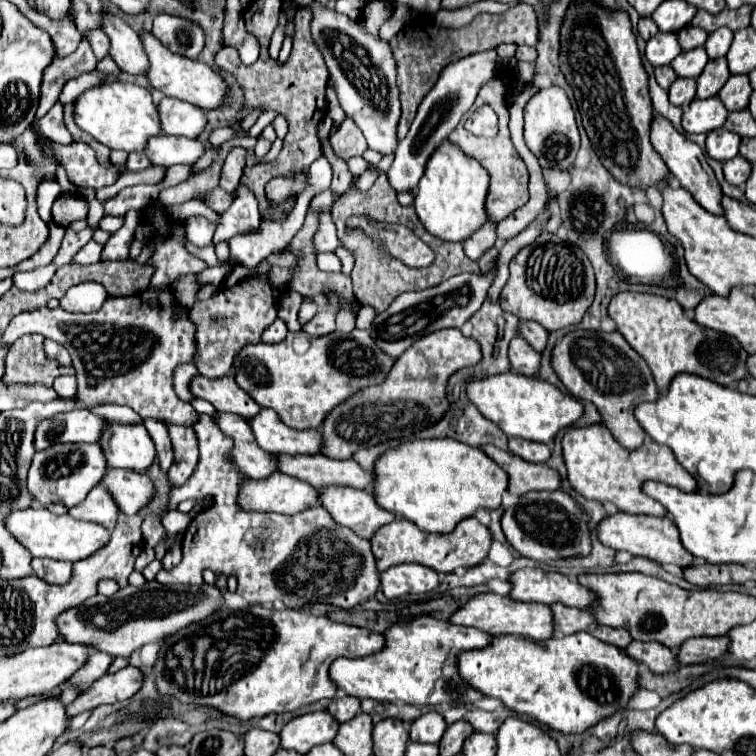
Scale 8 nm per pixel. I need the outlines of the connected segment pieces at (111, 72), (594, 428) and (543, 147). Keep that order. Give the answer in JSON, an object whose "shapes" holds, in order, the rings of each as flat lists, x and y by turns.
{"shapes":[[[106,56,104,60,100,60,100,62,96,64,96,70,100,70,102,74,106,74,106,76,110,76,110,78,114,78,114,80,118,80,118,74,120,74,120,70,114,68,114,60,112,60,110,56]],[[604,424,570,428,562,438,562,448,568,468,568,480,574,486,574,490,584,498,592,498,598,502,612,502,618,506,618,510,628,514,666,516,664,506,642,492,646,480,658,480,668,486,676,486,684,492,698,490,696,480,676,462,674,454,666,446,660,446,654,440,646,440,642,448,626,450,614,440,614,436]],[[550,86,530,98,524,108,524,142,528,150,538,158,544,170,570,170,580,148,580,134,576,128,574,110,562,88]]]}

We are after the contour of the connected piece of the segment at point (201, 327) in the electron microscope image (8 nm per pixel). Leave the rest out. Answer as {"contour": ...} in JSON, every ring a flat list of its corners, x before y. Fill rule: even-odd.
{"contour":[[282,250,268,260,264,260,252,278,242,278,238,268,232,272,230,282,224,282,220,290,202,302,196,302,190,310,190,320,196,324,196,368,206,378,220,378,230,372,232,360,240,348,246,344,258,344,262,332,276,320,278,300,288,288,292,268,296,266,296,256],[232,284,232,286,230,286],[274,286,274,288,272,288]]}

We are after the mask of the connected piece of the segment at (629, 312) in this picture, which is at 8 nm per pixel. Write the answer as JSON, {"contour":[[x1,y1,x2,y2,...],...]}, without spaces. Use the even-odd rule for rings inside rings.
{"contour":[[620,292,612,298,608,314,616,322,618,332,648,362,662,394,666,394,672,378,682,372,702,376,728,388,736,388,736,382,748,376,746,360,750,354,740,346,740,342,716,330,698,326,684,314,676,300,668,300,656,294]]}

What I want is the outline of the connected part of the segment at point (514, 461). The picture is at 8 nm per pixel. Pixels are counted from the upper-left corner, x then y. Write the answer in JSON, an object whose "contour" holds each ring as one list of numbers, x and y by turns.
{"contour":[[492,444,482,446,482,450,510,476,510,486,502,495,502,505,505,509,516,506,522,494,526,494,530,490,548,490,548,492,560,490,562,478,554,468,550,468,546,464,526,462,526,460,514,456,512,452,500,450]]}

